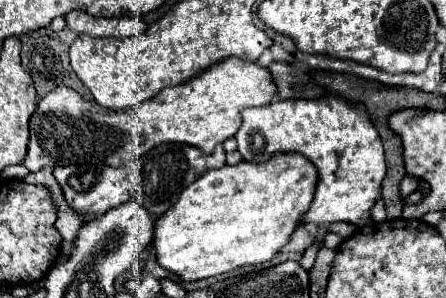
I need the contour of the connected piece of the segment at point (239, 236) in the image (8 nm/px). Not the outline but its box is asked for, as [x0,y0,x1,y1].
[153,153,319,281]

